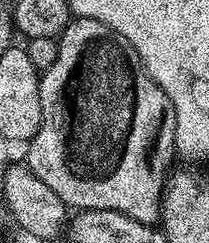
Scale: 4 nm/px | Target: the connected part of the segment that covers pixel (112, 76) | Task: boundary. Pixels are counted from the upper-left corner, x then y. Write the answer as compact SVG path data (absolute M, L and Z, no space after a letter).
M94 18L69 19L67 26L58 37L58 58L54 58L54 66L50 66L50 70L46 70L40 77L40 101L42 122L38 126L38 134L34 134L34 138L26 144L28 169L38 174L38 178L42 178L42 182L46 182L46 186L50 186L50 190L54 190L54 194L58 194L58 198L62 198L62 202L69 209L114 210L118 214L126 214L126 218L134 218L134 222L155 225L160 220L166 185L169 183L168 171L172 168L172 156L177 155L176 115L170 98L149 78L133 48L121 36L102 26L102 22L94 22Z

